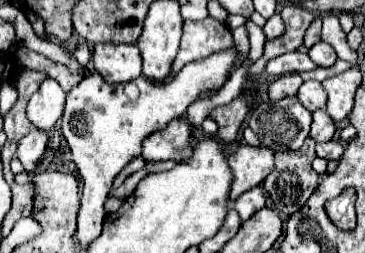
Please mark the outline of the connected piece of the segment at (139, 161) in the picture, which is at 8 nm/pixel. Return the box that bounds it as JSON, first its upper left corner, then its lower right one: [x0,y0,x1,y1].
[113,156,145,188]

